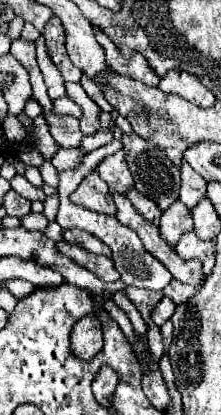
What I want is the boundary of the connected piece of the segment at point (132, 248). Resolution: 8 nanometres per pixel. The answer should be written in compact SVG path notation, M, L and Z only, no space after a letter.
M113 140L113 142L109 142L109 144L101 146L101 148L97 148L95 152L83 156L83 164L85 164L85 166L79 166L79 170L71 170L71 172L61 172L61 174L59 174L61 182L59 182L59 188L57 188L57 190L59 190L59 200L61 200L61 204L59 204L59 212L57 212L57 224L59 224L63 230L65 230L65 228L81 228L81 230L87 230L87 232L91 232L93 236L97 236L99 240L103 240L103 242L113 250L113 262L117 262L115 268L117 268L117 272L121 274L121 280L123 280L127 286L147 288L147 290L163 290L163 288L173 280L173 276L171 276L171 272L169 272L157 258L153 258L153 256L143 248L143 244L141 244L141 240L139 240L139 236L137 236L135 230L123 226L115 216L105 216L105 214L91 212L91 210L83 208L83 206L75 206L75 204L69 200L69 194L71 194L71 192L81 184L81 180L99 164L99 160L103 160L105 156L117 152L119 148L121 148L121 142L119 142L119 140Z

